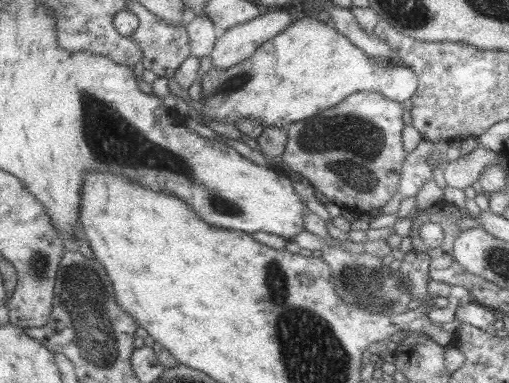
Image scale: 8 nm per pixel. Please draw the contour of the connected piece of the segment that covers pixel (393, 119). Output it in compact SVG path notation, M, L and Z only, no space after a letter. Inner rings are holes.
M363 91L350 94L335 107L287 126L285 150L279 156L277 164L301 174L313 188L325 194L329 202L349 209L359 218L361 213L387 204L399 184L406 157L402 144L405 125L401 116L404 112L401 103L385 98L381 93Z

